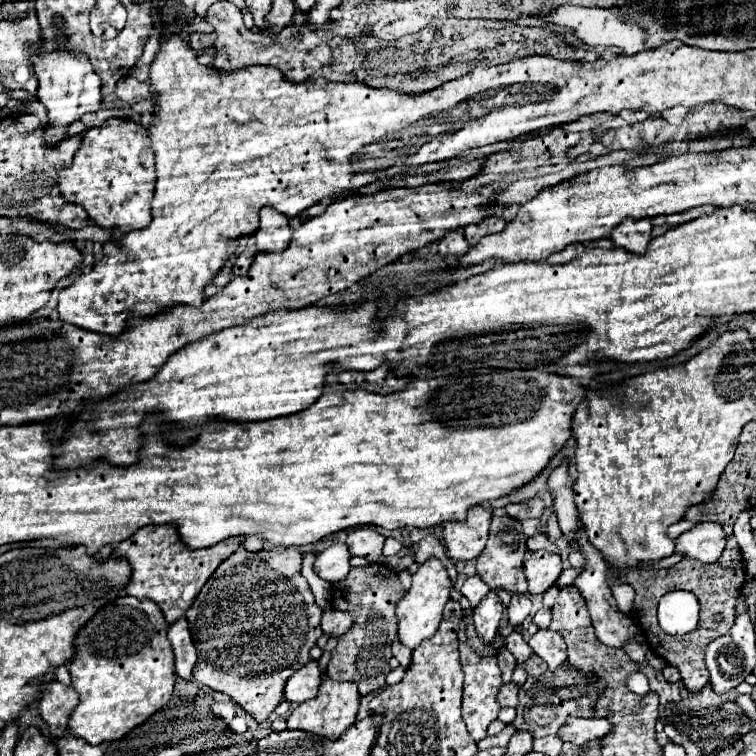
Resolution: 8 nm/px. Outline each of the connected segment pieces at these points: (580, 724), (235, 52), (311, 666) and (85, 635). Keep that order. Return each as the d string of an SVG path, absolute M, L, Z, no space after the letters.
M566 719L566 723L556 733L564 743L572 743L576 747L582 747L584 743L598 739L612 731L612 725L606 719Z
M218 1L210 7L208 17L204 17L208 23L214 25L216 29L216 59L214 59L214 69L222 71L236 71L244 69L250 65L272 65L280 69L288 81L302 83L310 79L314 73L318 73L324 65L330 63L330 49L322 41L322 37L312 31L308 25L288 25L280 35L264 35L264 33L254 33L250 31L244 21L240 9L236 9L230 1Z
M310 659L284 685L284 699L288 703L294 703L294 705L304 703L304 701L316 697L320 681L322 681L322 671L318 669L318 661Z
M120 597L114 603L102 607L80 629L76 637L76 657L68 665L72 675L72 687L80 695L80 705L70 715L70 723L68 723L72 735L86 739L90 745L116 741L168 705L176 681L172 645L168 643L166 637L168 627L170 625L166 623L164 613L156 603L152 603L152 599Z

